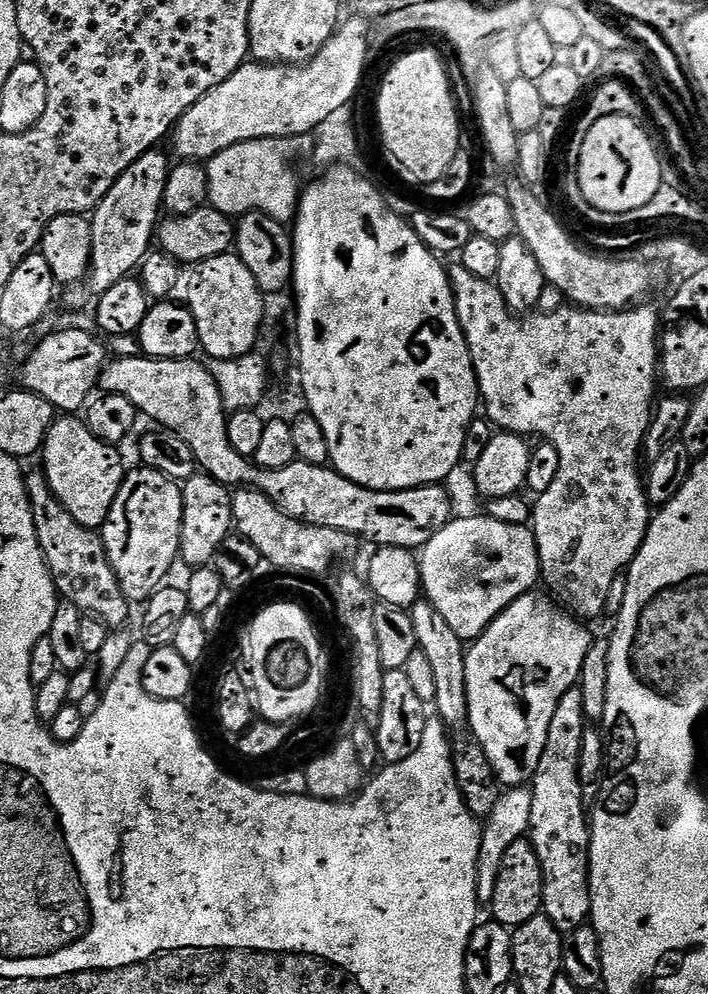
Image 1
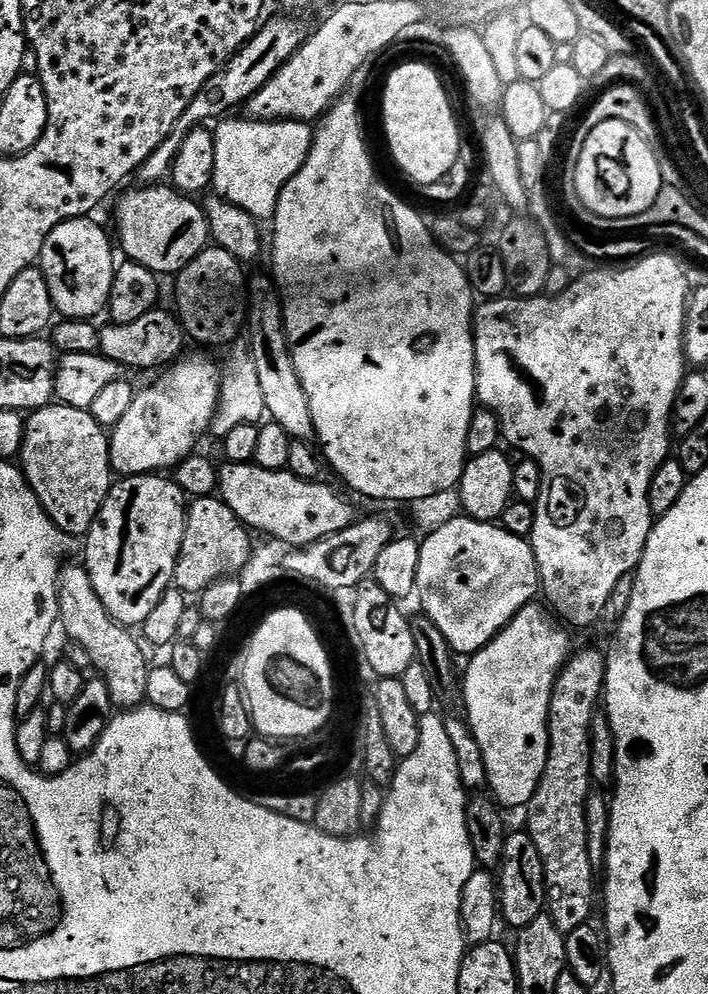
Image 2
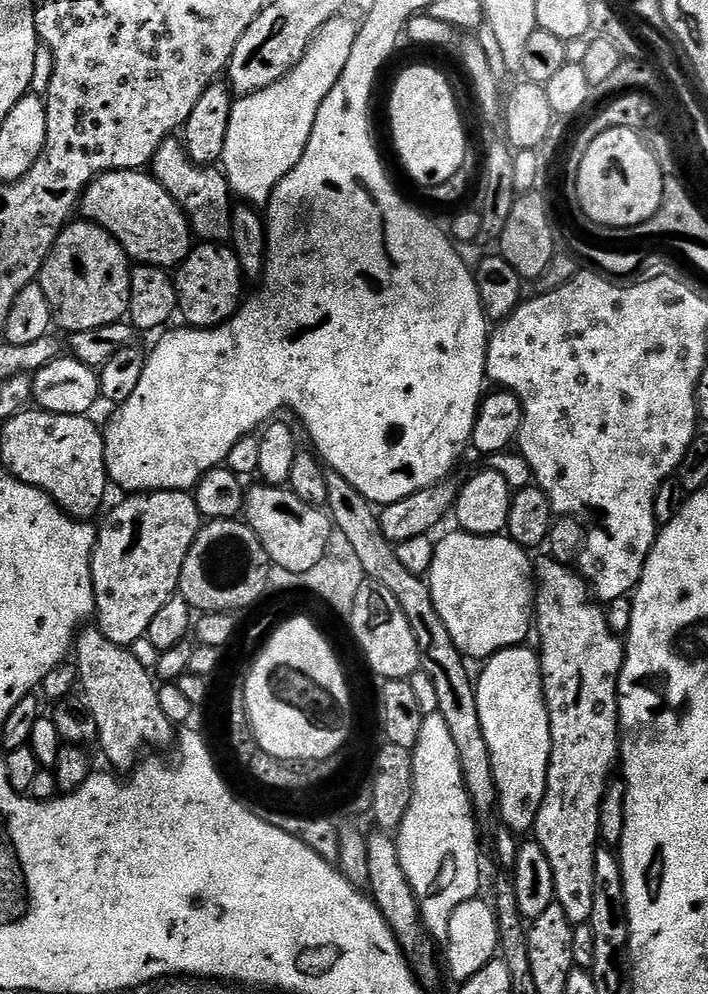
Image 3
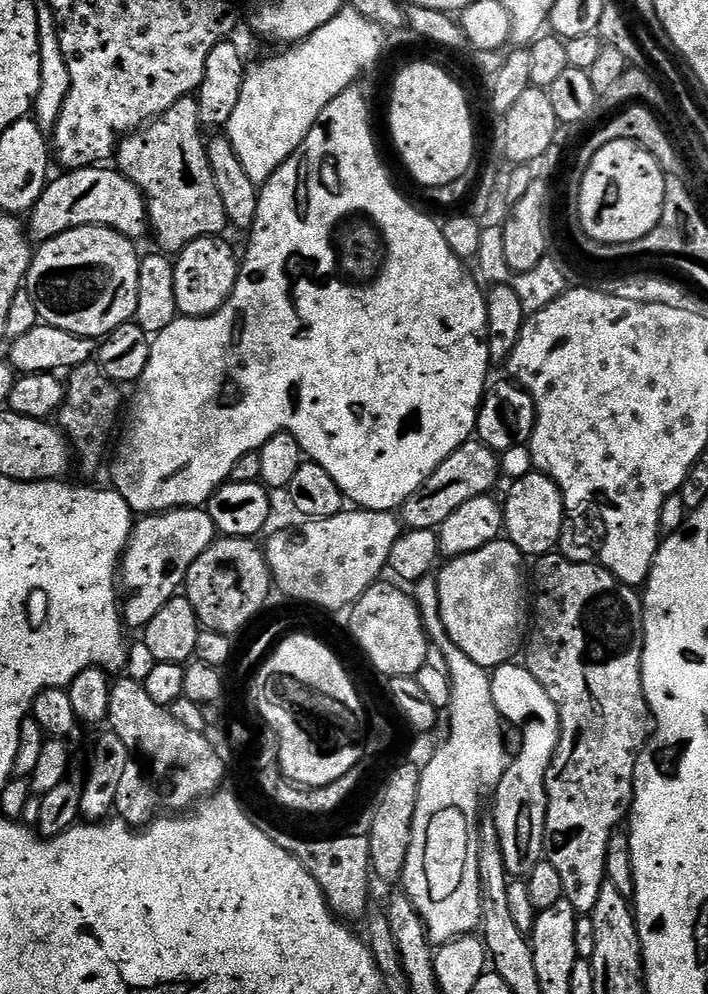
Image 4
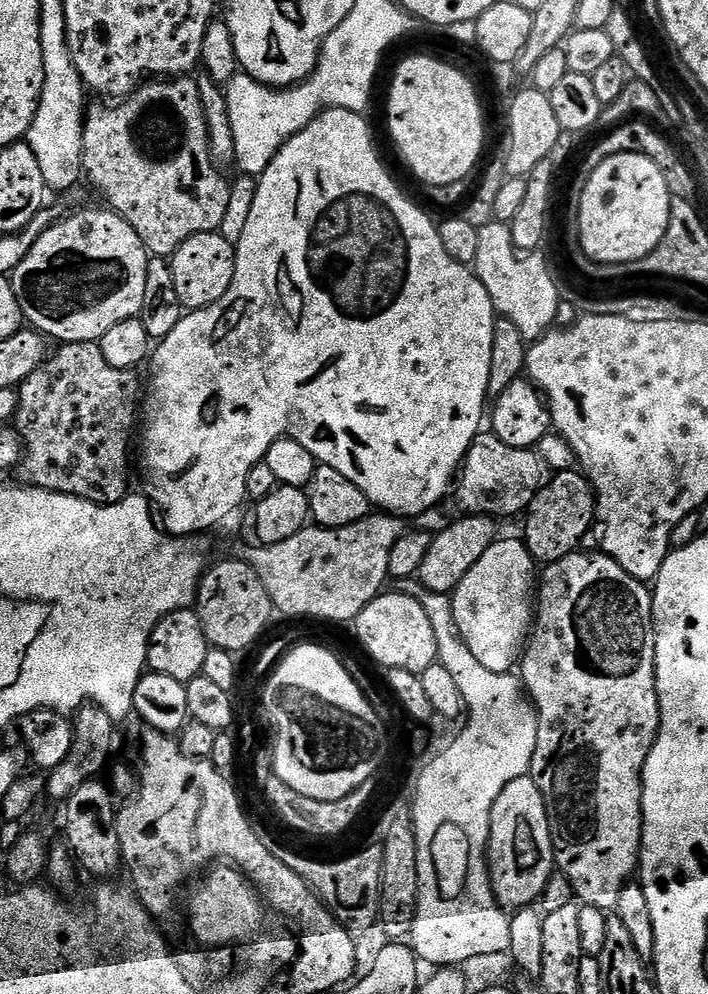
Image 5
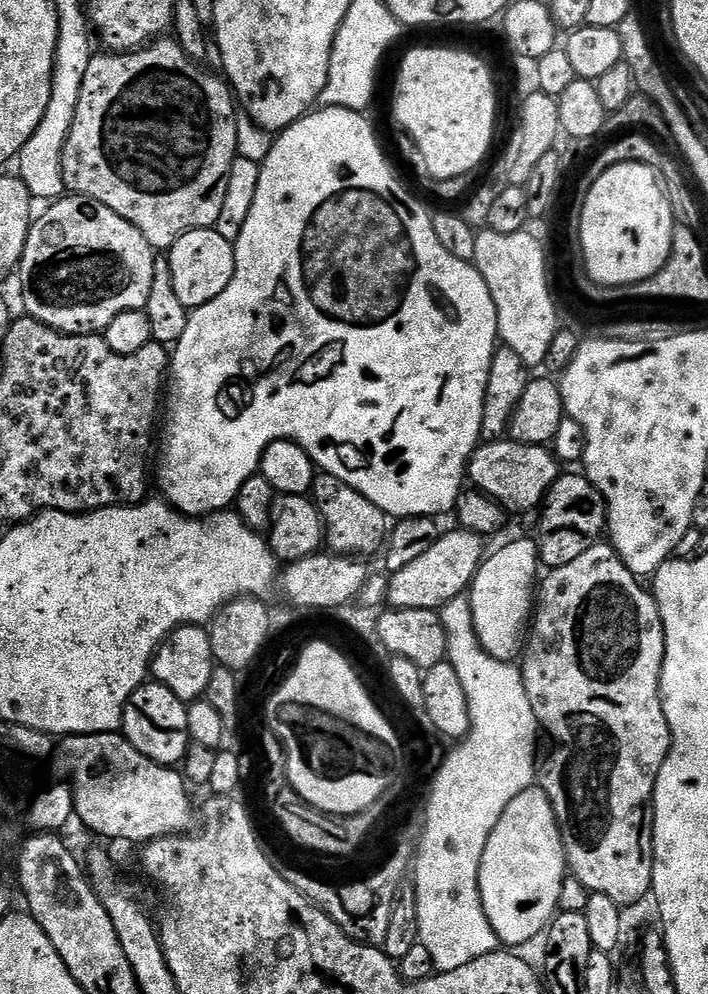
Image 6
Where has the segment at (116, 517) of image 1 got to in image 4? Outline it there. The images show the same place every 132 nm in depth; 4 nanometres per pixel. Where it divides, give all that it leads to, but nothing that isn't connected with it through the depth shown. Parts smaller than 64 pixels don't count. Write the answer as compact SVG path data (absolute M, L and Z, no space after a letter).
M201 507L174 508L170 511L151 513L141 517L133 525L131 537L121 557L122 601L120 605L123 623L129 629L143 629L150 622L150 618L154 618L154 614L179 593L187 581L190 566L206 552L217 536L213 519L210 518L207 509Z

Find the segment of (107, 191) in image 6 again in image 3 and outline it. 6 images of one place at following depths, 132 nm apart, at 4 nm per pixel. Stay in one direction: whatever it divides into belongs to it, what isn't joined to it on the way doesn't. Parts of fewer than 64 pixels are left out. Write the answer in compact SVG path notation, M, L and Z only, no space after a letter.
M169 138L164 140L156 151L150 172L156 177L156 181L179 202L188 216L193 233L201 241L219 245L230 241L230 218L234 204L230 199L228 179L224 177L219 167L200 167L189 158L179 139Z

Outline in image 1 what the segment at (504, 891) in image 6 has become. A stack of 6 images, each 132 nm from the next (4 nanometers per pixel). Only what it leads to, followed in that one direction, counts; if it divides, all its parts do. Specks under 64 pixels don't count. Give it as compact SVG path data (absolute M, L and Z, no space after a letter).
M533 590L519 596L505 608L492 625L467 649L464 661L464 696L468 700L468 728L474 740L485 752L493 774L501 785L518 788L527 785L538 770L542 750L550 730L550 718L558 710L558 702L568 691L577 687L582 662L590 650L594 636L587 632L577 617L567 613L551 595L539 596Z

